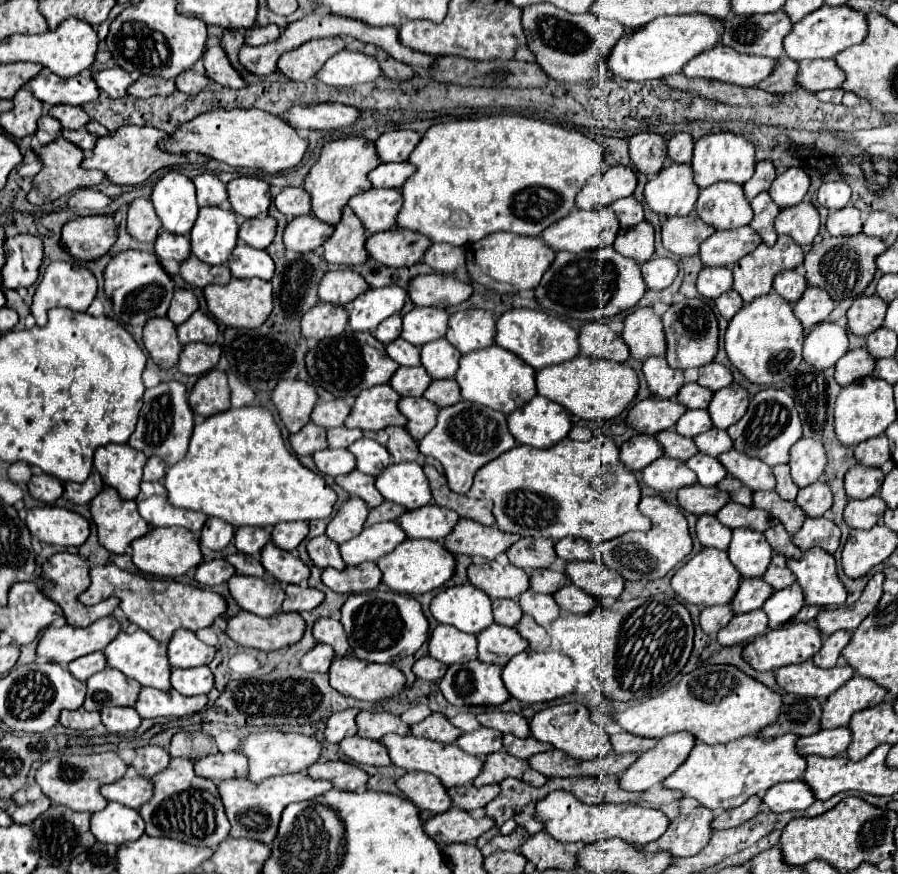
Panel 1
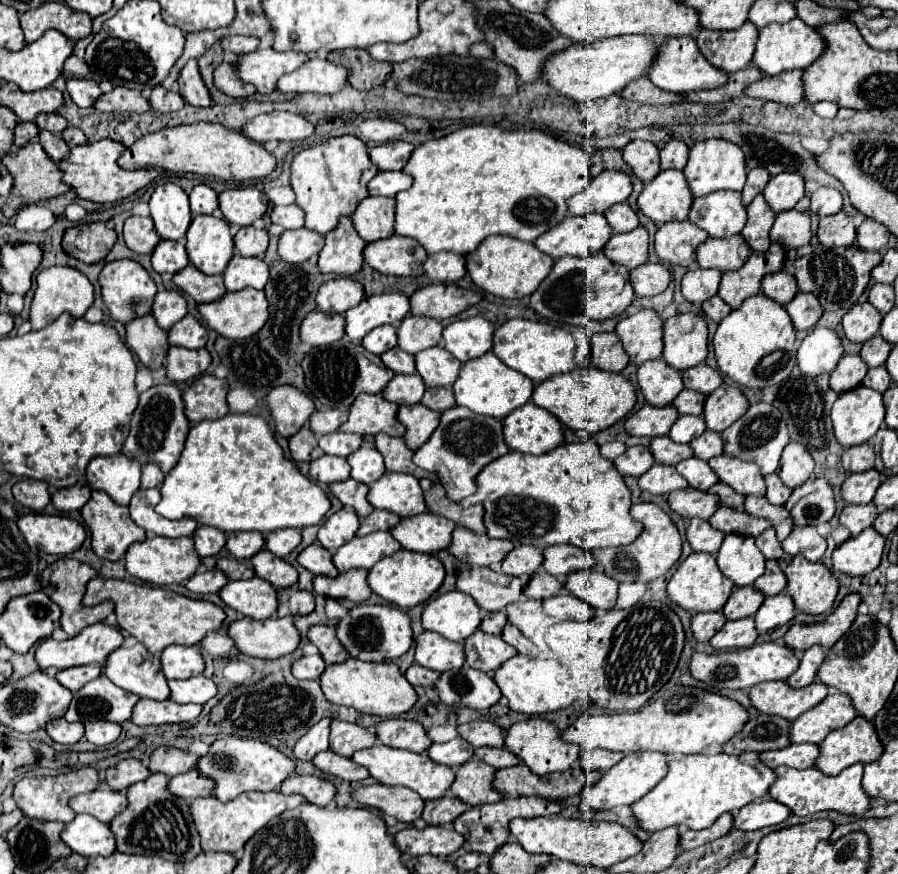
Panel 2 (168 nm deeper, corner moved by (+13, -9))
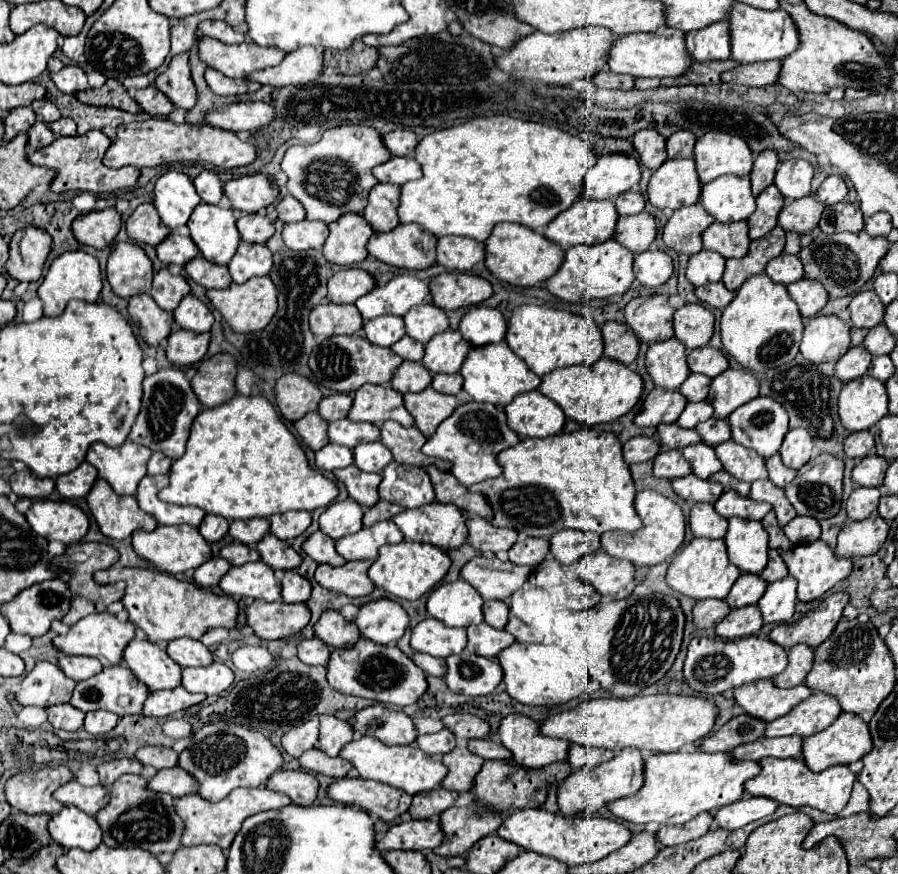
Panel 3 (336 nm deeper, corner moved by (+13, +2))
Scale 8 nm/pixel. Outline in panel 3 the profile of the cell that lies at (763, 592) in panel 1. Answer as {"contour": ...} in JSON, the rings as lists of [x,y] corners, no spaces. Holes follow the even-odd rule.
{"contour":[[[743,573],[735,585],[731,587],[731,593],[727,595],[727,603],[731,609],[739,609],[739,607],[747,607],[747,605],[755,605],[759,601],[759,597],[765,593],[767,583],[759,577],[759,575],[751,575],[751,573]]]}

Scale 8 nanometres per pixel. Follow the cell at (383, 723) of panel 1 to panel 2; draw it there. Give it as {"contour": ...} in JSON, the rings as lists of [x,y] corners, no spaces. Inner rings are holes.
{"contour":[[[333,720],[331,722],[331,738],[329,748],[341,756],[353,756],[355,750],[371,748],[377,742],[377,734],[359,724]]]}

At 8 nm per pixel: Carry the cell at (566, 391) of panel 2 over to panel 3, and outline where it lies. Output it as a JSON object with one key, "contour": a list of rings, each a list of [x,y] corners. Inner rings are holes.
{"contour":[[[601,357],[591,367],[575,365],[551,371],[549,375],[541,377],[541,385],[537,387],[537,391],[553,399],[569,419],[585,425],[599,425],[619,419],[637,405],[643,395],[643,379],[637,371],[629,369],[627,365]]]}

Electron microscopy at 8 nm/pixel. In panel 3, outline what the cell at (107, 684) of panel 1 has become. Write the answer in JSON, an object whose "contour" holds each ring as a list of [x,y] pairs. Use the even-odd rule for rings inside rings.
{"contour":[[[113,665],[113,667],[105,667],[101,673],[85,679],[85,681],[79,681],[75,691],[73,691],[73,697],[71,697],[71,705],[81,709],[81,711],[95,711],[95,709],[107,709],[119,717],[123,715],[141,715],[141,709],[143,709],[143,703],[145,703],[145,697],[149,695],[149,687],[143,685],[143,681],[137,681],[133,677],[133,673],[123,667],[123,665]],[[119,699],[125,699],[123,703],[119,703]]]}

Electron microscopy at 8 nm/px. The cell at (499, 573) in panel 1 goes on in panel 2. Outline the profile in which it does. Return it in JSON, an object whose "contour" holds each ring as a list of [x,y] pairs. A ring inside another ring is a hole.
{"contour":[[[469,568],[457,576],[457,590],[469,594],[487,612],[503,610],[521,598],[521,580],[489,568]]]}

